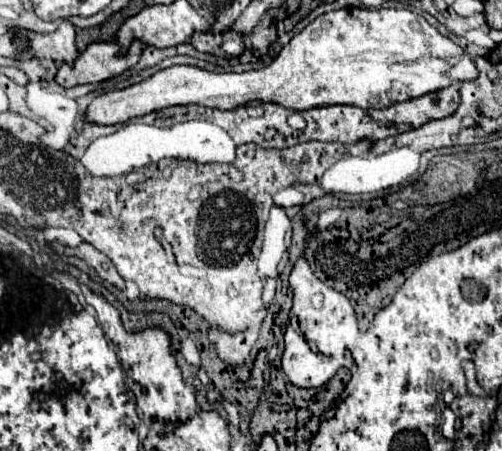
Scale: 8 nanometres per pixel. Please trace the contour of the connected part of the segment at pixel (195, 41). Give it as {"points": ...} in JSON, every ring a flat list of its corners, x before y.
{"points":[[207,31,207,33,193,33,191,45,193,45,197,51,205,51,205,53,225,59,233,58,226,55,223,49,219,49,219,45,217,45,217,41,215,41,215,35,213,35,211,31]]}

